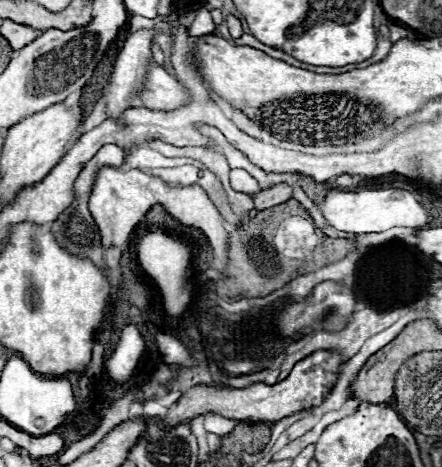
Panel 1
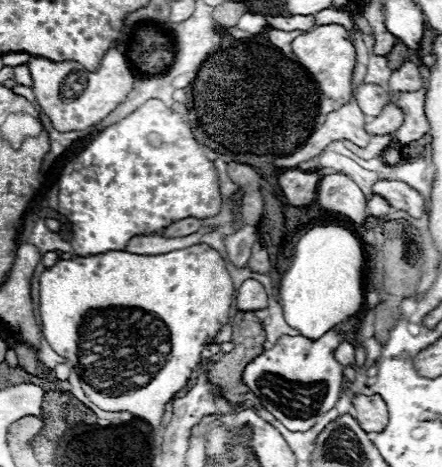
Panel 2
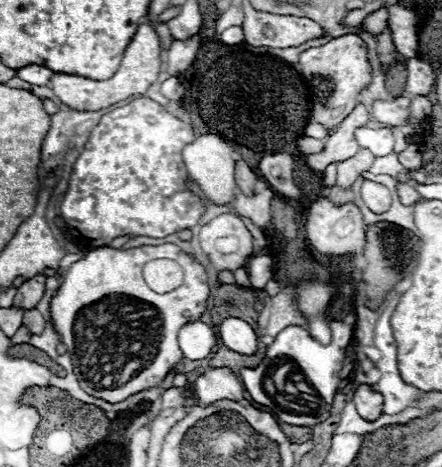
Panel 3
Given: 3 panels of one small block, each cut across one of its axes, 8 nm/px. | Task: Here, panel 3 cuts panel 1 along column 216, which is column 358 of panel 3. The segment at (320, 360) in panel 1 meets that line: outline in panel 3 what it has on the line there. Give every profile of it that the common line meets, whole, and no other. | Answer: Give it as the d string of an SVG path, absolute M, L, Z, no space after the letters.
M360 384L360 386L356 388L352 402L356 404L358 414L360 414L364 420L368 420L368 422L372 422L372 420L376 420L378 416L382 416L382 406L384 406L382 394L376 392L376 390L374 390L372 386L368 386L368 384Z

